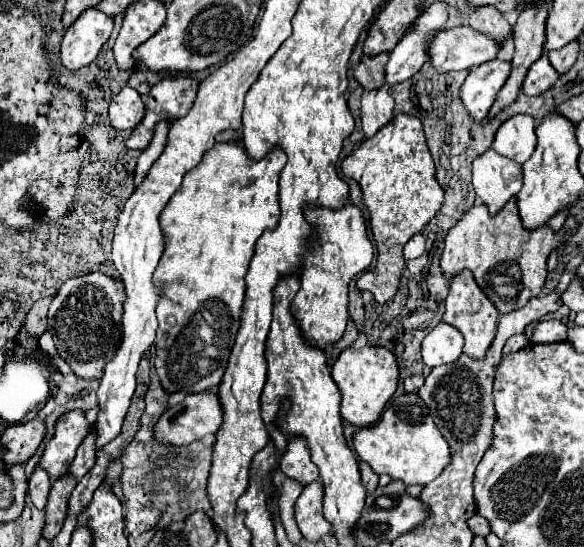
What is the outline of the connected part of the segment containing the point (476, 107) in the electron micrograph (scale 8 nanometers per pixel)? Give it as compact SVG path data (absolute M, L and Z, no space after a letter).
M501 59L487 61L469 71L459 91L459 97L461 97L463 109L471 115L473 123L481 123L487 117L495 101L495 95L505 85L509 73L511 73L511 65Z

